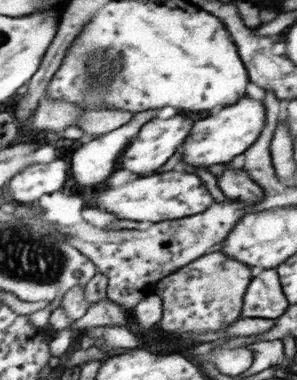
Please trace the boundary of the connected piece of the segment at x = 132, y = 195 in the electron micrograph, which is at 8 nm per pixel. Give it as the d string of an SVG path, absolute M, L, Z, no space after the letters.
M178 167L168 172L137 178L116 190L103 185L99 188L100 194L97 196L96 206L116 215L117 219L130 219L142 226L169 219L188 218L202 214L215 203L211 191L207 189L209 184L203 183L203 180L204 177L201 179L199 175L181 171Z

